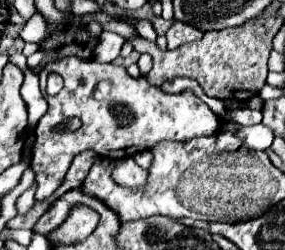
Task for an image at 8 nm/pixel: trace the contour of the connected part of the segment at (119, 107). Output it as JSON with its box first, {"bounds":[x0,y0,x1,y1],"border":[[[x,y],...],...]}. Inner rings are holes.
{"bounds":[31,56,219,202],"border":[[[69,56],[65,60],[55,60],[53,64],[45,64],[45,68],[41,68],[41,72],[39,72],[39,78],[41,78],[43,96],[49,102],[49,110],[39,120],[39,124],[35,128],[37,142],[35,142],[35,148],[33,148],[33,162],[31,164],[33,164],[35,180],[37,180],[37,192],[35,192],[37,202],[43,202],[43,200],[47,200],[49,196],[55,194],[55,190],[65,180],[65,174],[69,170],[69,164],[71,164],[73,156],[83,152],[83,150],[95,150],[99,156],[120,160],[148,150],[163,140],[184,141],[197,138],[197,136],[211,136],[211,132],[215,132],[219,128],[219,118],[191,90],[185,90],[185,92],[179,92],[179,94],[167,94],[161,88],[149,84],[145,78],[129,76],[123,66],[101,64],[101,62],[95,62],[95,60],[81,60],[81,58]],[[49,72],[57,72],[65,80],[65,86],[57,96],[49,96],[45,92],[45,80],[47,80]],[[73,116],[77,116],[81,120],[79,130],[75,130],[75,132],[53,132],[51,130],[63,118],[73,118]]]}

